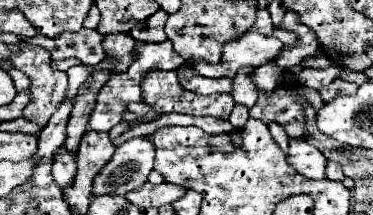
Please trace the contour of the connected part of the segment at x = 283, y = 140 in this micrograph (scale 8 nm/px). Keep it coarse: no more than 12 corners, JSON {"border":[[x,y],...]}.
{"border":[[277,124],[269,126],[273,140],[287,152],[289,136]]}

